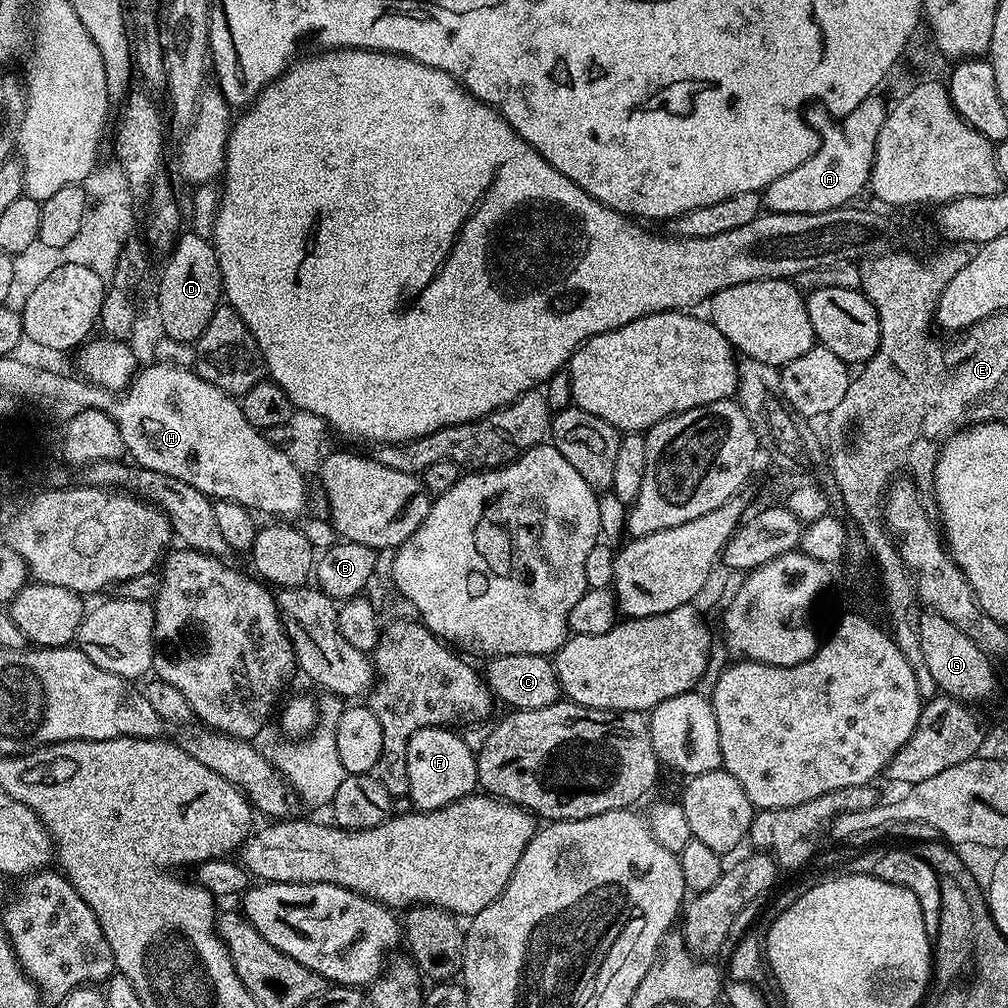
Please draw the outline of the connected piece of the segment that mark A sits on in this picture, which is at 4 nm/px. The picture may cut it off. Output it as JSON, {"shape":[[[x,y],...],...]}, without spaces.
{"shape":[[[880,94],[862,98],[862,102],[839,121],[840,132],[834,133],[832,140],[825,139],[802,166],[790,170],[790,174],[782,174],[782,178],[764,188],[763,207],[778,214],[818,214],[851,205],[855,201],[852,199],[869,187],[878,134],[886,122],[888,109]]]}

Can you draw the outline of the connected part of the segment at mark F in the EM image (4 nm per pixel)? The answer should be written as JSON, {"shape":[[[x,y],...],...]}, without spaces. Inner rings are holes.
{"shape":[[[429,726],[414,733],[406,746],[406,770],[410,777],[410,790],[407,796],[414,802],[416,811],[438,810],[442,806],[450,806],[462,798],[473,795],[478,788],[476,758],[474,748],[471,748],[451,727]]]}

